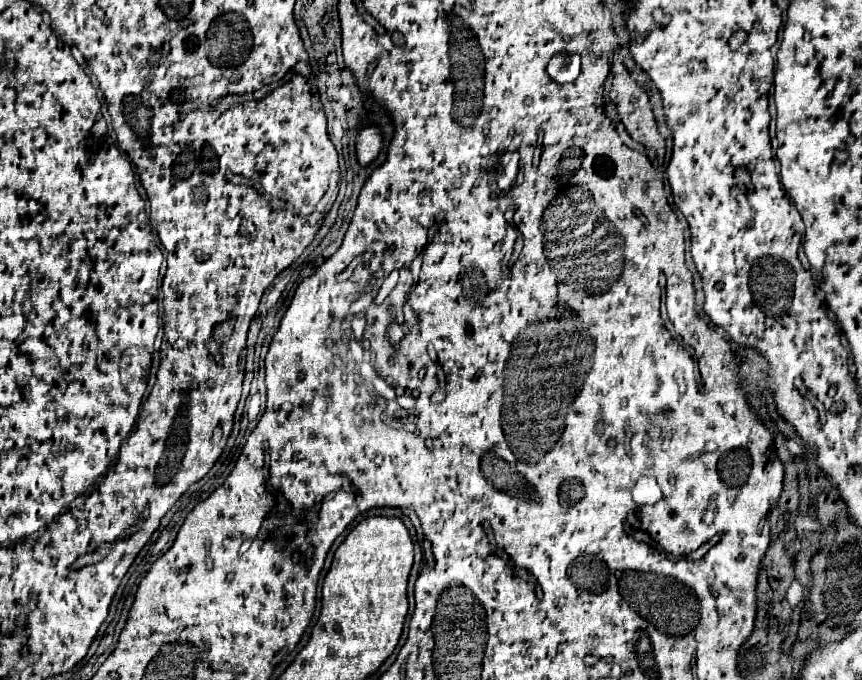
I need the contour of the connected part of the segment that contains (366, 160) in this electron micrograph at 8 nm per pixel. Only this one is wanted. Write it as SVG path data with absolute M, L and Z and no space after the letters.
M364 124L362 126L362 132L358 136L358 142L356 142L356 150L358 150L358 162L362 166L370 164L378 152L380 152L380 146L382 146L382 138L378 136L376 128L370 126L370 124Z

